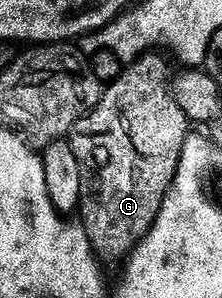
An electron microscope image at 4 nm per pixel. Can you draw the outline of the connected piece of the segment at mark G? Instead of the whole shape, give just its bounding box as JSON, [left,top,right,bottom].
[68,51,192,263]

